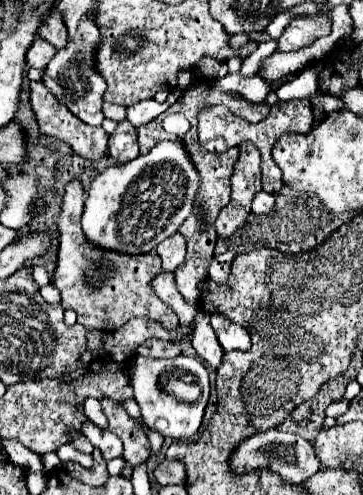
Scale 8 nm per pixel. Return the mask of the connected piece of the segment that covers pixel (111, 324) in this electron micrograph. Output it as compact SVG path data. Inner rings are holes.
M71 180L67 184L67 192L63 198L63 208L59 216L59 260L53 276L53 286L61 292L63 308L73 308L77 312L77 322L85 328L97 330L119 330L127 320L137 316L147 316L167 330L175 330L179 320L173 310L163 304L151 288L153 276L157 276L161 268L161 258L155 252L145 256L127 256L117 252L107 252L93 248L87 244L81 230L81 214L83 214L85 192L79 180Z

